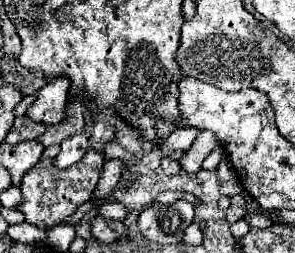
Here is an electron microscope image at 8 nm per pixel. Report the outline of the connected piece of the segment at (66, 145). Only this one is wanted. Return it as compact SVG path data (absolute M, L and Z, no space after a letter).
M86 133L72 135L72 137L64 139L60 147L62 149L60 149L58 157L56 157L56 167L66 169L66 167L74 165L76 161L80 161L84 157L84 153L88 151L88 137L86 137Z

